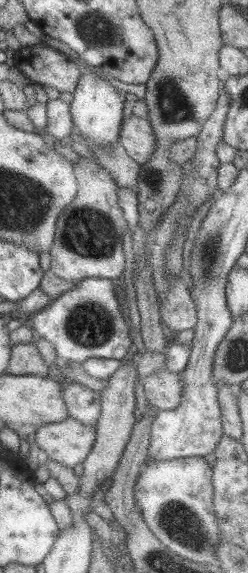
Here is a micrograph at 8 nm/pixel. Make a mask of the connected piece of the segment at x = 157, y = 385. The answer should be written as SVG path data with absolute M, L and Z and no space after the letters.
M160 369L143 378L147 401L159 410L172 410L180 405L181 386L179 375Z

